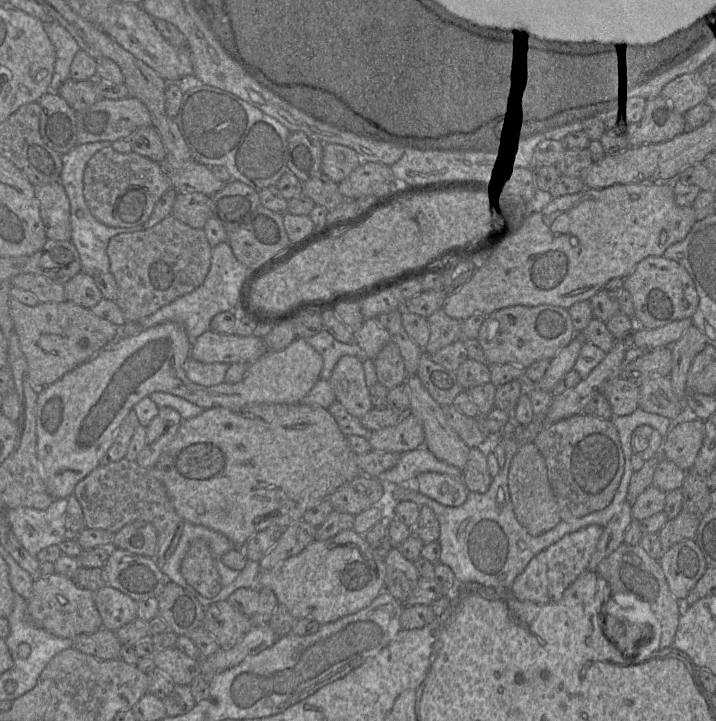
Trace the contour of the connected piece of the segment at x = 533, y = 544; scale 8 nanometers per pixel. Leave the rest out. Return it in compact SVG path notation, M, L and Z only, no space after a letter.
M640 407L630 415L614 416L613 423L618 430L625 456L624 474L613 501L602 511L597 511L572 521L562 520L553 529L540 536L530 535L518 522L508 487L511 461L519 448L529 443L529 441L518 441L518 439L512 437L501 437L498 444L503 445L505 450L506 462L504 467L493 478L490 488L486 493L469 492L467 500L461 506L450 507L442 505L421 494L414 485L390 487L388 500L391 503L401 500L413 501L419 506L428 506L433 510L440 525L438 542L441 546L441 553L439 563L451 568L458 584L466 580L473 580L489 587L510 589L515 578L525 570L532 558L538 553L558 542L566 534L589 525L596 524L604 528L622 510L623 505L627 502L628 486L634 473L631 464L631 456L634 454L632 447L633 431L640 425L649 425L665 437L672 427L671 419L646 412Z

